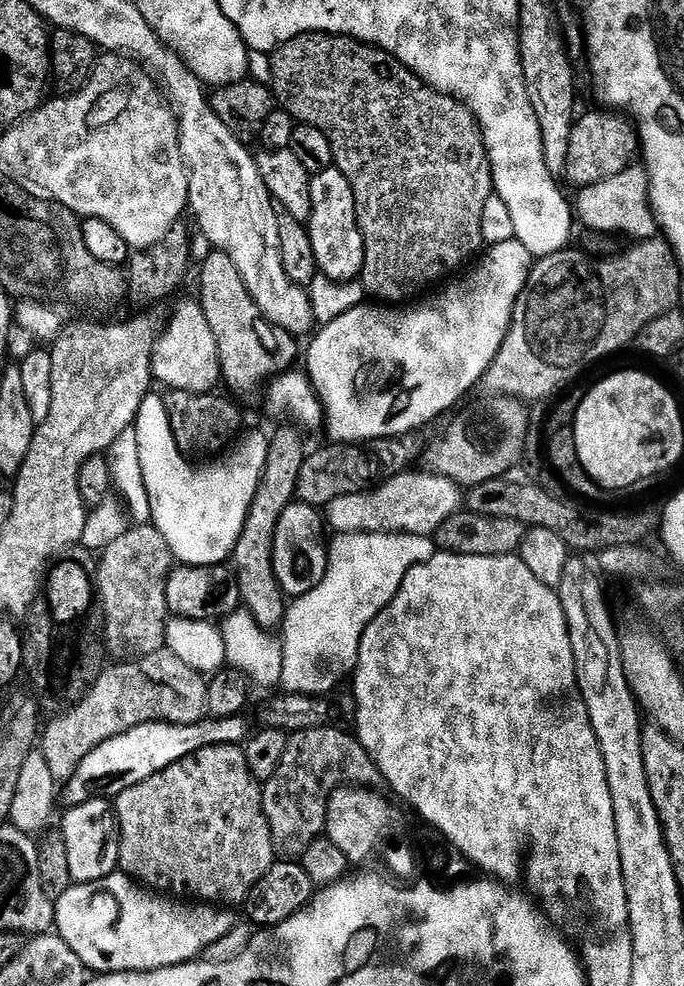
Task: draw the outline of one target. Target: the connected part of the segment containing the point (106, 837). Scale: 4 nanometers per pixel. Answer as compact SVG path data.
M108 798L73 804L64 816L64 852L68 855L68 872L75 883L88 884L113 875L120 862L120 823L113 801Z

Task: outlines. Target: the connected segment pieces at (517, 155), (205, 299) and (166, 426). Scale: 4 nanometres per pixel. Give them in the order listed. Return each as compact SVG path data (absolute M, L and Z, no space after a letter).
M512 20L512 36L508 36L508 40L504 40L504 36L464 36L464 32L456 36L456 28L448 28L452 36L448 36L448 32L440 32L436 40L464 40L464 44L436 44L436 80L440 80L440 72L444 72L444 84L448 84L448 88L440 89L440 84L436 84L433 89L451 96L475 117L487 150L493 191L508 208L514 223L515 239L520 240L527 252L537 260L569 247L567 239L574 227L574 213L569 199L566 200L548 168L550 166L543 151L541 130L526 92L519 56L518 26L519 20Z
M215 250L210 254L202 268L200 303L216 338L223 383L234 392L233 395L248 394L258 389L265 379L266 382L283 371L286 365L264 346L256 326L260 322L259 308L252 302L230 256Z
M149 394L144 399L140 413L136 415L134 429L145 488L152 504L151 523L164 535L173 557L180 564L193 564L199 568L223 565L231 557L242 534L242 526L248 517L250 506L254 502L254 494L258 490L266 466L269 437L260 432L252 432L245 438L244 444L237 443L231 450L207 462L193 462L176 444L168 411L164 405L164 396L160 394Z

